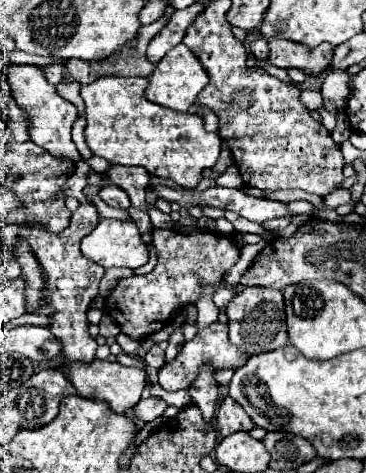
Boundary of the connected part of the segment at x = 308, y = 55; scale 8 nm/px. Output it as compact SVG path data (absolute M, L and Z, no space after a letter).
M269 37L267 43L271 49L267 61L283 69L297 67L297 69L307 71L309 75L317 75L325 71L331 63L333 45L327 45L327 43L321 43L317 47L305 47L301 43L281 39L281 37Z

